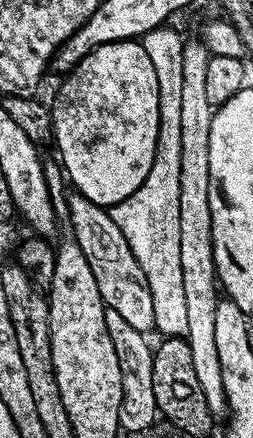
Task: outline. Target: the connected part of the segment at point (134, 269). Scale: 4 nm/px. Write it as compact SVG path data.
M72 191L68 193L66 221L67 224L72 224L71 236L75 237L78 247L82 247L82 255L86 255L90 271L94 271L94 280L98 283L98 291L105 306L118 311L118 315L122 315L122 319L126 319L126 323L130 323L134 331L151 334L156 329L156 324L150 283L146 283L146 271L138 267L138 259L134 259L134 251L130 251L126 235L118 231L118 223L114 223L111 212L105 206L86 199L81 193Z

